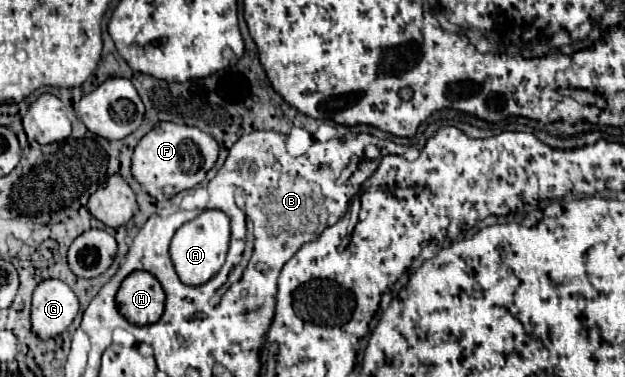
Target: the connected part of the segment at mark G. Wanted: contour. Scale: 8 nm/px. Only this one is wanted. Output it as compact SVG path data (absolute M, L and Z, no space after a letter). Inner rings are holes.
M60 279L42 281L32 295L32 331L40 339L60 335L78 313L78 297Z

